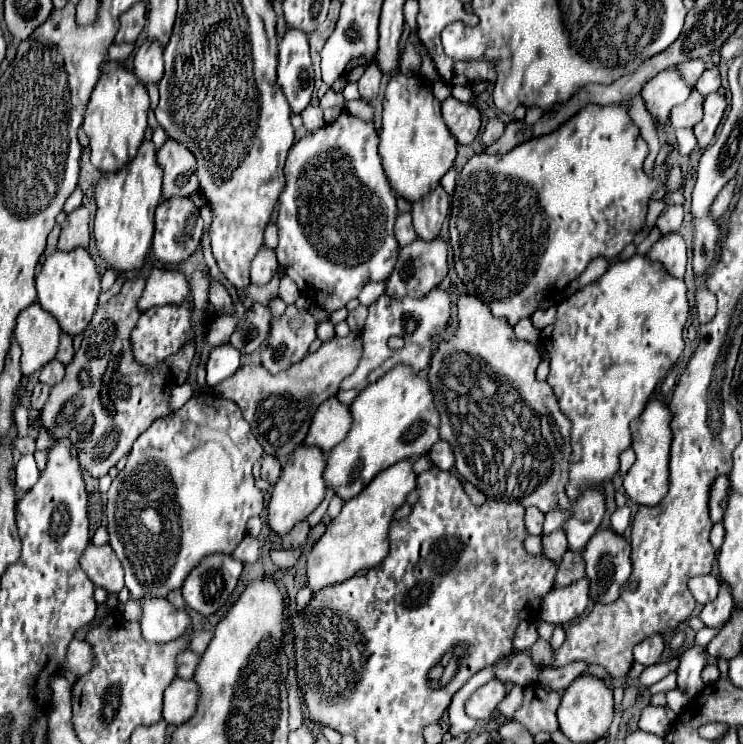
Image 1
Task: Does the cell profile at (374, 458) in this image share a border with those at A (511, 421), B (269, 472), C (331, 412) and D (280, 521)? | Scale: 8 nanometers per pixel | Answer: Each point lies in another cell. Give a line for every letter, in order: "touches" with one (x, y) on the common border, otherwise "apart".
A: touches (434, 405)
B: apart
C: touches (347, 433)
D: touches (324, 471)

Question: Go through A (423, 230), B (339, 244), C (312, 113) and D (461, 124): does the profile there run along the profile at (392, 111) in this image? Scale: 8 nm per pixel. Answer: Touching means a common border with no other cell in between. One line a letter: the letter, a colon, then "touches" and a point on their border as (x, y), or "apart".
A: touches (426, 194)
B: touches (382, 166)
C: apart
D: touches (447, 125)

